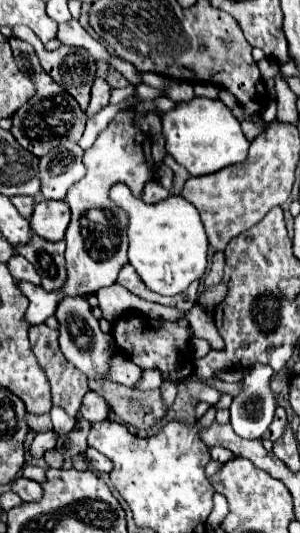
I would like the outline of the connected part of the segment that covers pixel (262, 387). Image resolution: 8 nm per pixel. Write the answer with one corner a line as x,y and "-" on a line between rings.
256,363
252,371
244,371
240,393
234,395
230,405
230,425
236,435
244,439
262,439
268,431
278,407
278,397
270,389
272,375
272,367
262,363

